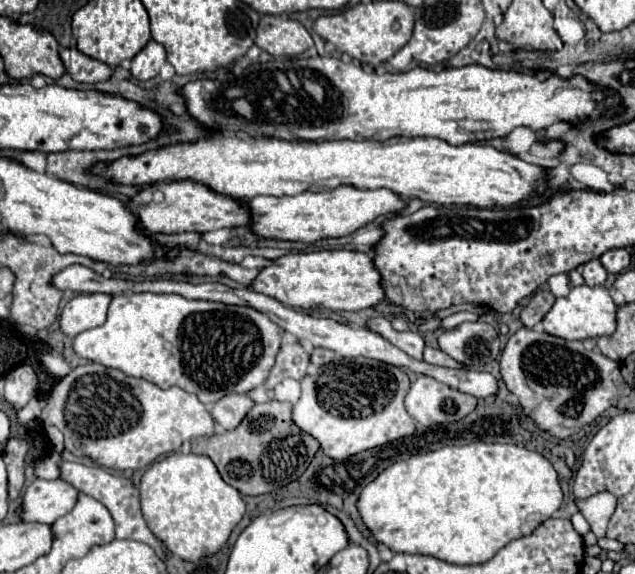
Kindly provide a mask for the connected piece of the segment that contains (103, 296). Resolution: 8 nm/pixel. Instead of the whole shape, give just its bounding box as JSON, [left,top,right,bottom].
[59,293,111,337]

